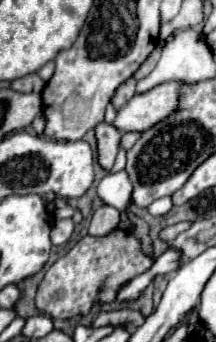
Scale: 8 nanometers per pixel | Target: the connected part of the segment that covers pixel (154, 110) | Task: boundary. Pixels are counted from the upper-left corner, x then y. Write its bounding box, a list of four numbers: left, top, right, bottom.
[114,82,184,132]

